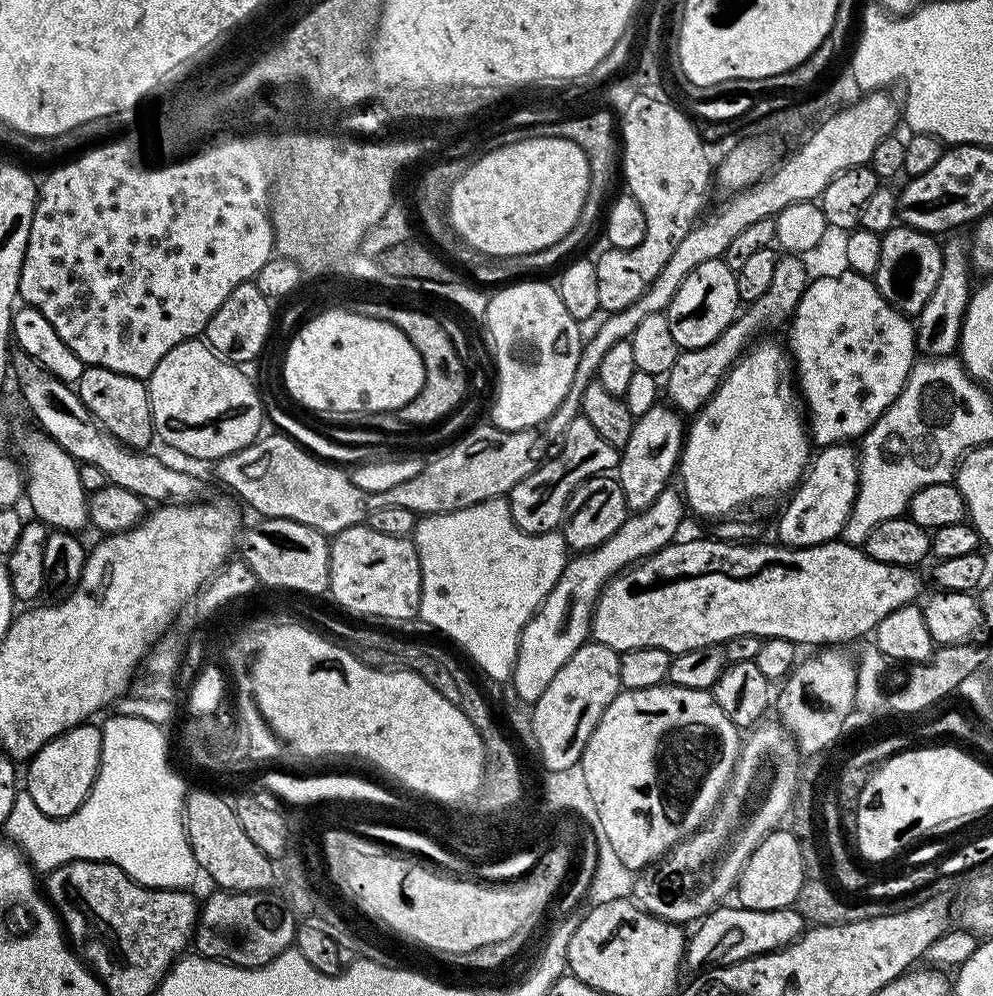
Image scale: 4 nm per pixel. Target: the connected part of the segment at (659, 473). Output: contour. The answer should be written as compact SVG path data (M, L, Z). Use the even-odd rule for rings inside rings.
M657 402L653 408L646 410L646 414L635 417L630 438L626 438L626 446L620 453L620 465L614 469L614 475L626 494L629 513L646 510L658 498L658 494L673 483L686 435L685 421L680 420L683 420L681 413L664 402Z

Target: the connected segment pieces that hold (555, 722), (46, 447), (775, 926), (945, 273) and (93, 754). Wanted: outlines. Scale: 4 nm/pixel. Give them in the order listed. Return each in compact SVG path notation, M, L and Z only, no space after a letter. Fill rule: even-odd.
M589 640L558 670L541 698L536 700L531 707L533 732L545 771L562 772L579 764L590 734L597 728L607 706L621 691L620 666L619 652Z
M39 430L21 438L20 456L26 477L26 504L28 500L31 515L47 524L49 529L79 533L79 528L89 523L89 493L82 486L78 461Z
M739 906L714 908L697 925L698 930L689 937L685 945L685 969L700 972L709 967L728 967L738 961L748 960L764 952L774 952L792 944L806 928L804 916L795 907L774 911L754 911Z
M952 234L943 241L944 257L942 258L942 278L938 278L938 286L934 286L934 294L930 294L930 302L922 306L920 315L915 317L914 327L916 330L916 350L921 357L935 358L938 356L953 355L960 347L960 335L964 325L964 315L968 309L968 297L974 291L973 280L970 282L974 269L970 263L970 244L960 234Z
M89 722L79 724L77 728L70 728L56 736L46 746L42 746L40 753L27 761L28 784L26 791L42 810L42 814L53 818L74 814L82 806L84 799L96 781L102 758L102 734L100 728Z

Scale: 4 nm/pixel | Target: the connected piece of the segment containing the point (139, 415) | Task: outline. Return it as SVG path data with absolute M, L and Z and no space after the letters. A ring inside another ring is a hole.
M85 367L79 383L78 391L81 402L94 414L94 418L118 442L133 450L144 450L148 443L154 440L152 426L152 407L148 397L148 386L144 380L139 380L126 374L118 374L105 368Z

